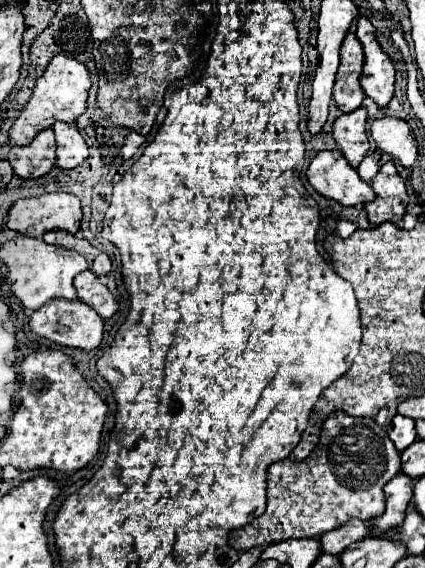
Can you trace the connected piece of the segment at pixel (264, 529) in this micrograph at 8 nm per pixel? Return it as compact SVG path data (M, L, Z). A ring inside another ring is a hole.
M334 411L322 425L318 445L310 451L310 455L304 461L284 459L270 465L266 511L246 527L230 531L228 545L236 551L248 551L252 547L266 547L270 543L278 543L292 537L320 537L326 531L342 527L348 521L348 517L356 517L362 521L378 517L384 513L386 507L386 497L382 489L396 473L400 473L400 453L396 451L388 433L374 419L350 417L342 411Z

